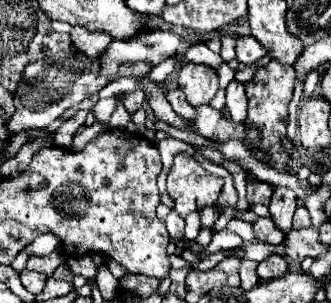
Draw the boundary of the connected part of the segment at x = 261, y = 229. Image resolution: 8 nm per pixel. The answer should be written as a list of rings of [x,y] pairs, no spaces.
[[[258,218],[252,224],[252,228],[254,228],[256,238],[262,240],[262,242],[268,242],[268,244],[280,244],[280,242],[284,242],[282,230],[278,230],[276,224],[270,218]]]

